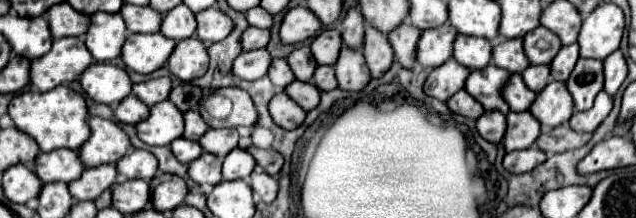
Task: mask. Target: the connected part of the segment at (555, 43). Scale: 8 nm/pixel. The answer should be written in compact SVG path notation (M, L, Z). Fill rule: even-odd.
M537 27L535 31L527 33L523 37L523 49L531 65L547 65L561 49L561 41L555 33L551 33L545 27Z

